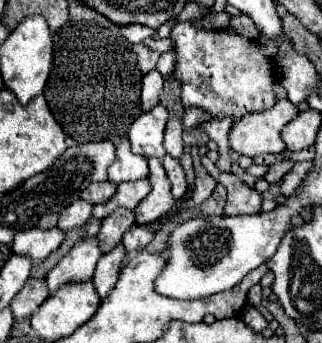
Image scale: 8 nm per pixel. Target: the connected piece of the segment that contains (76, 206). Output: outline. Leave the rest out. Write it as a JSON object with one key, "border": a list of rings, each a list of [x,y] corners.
{"border":[[[81,199],[75,201],[75,203],[71,203],[59,215],[59,221],[57,221],[59,229],[67,233],[67,231],[71,231],[75,227],[83,227],[87,223],[87,219],[91,217],[91,209],[93,209],[93,205],[87,203],[87,201],[81,201]]]}

